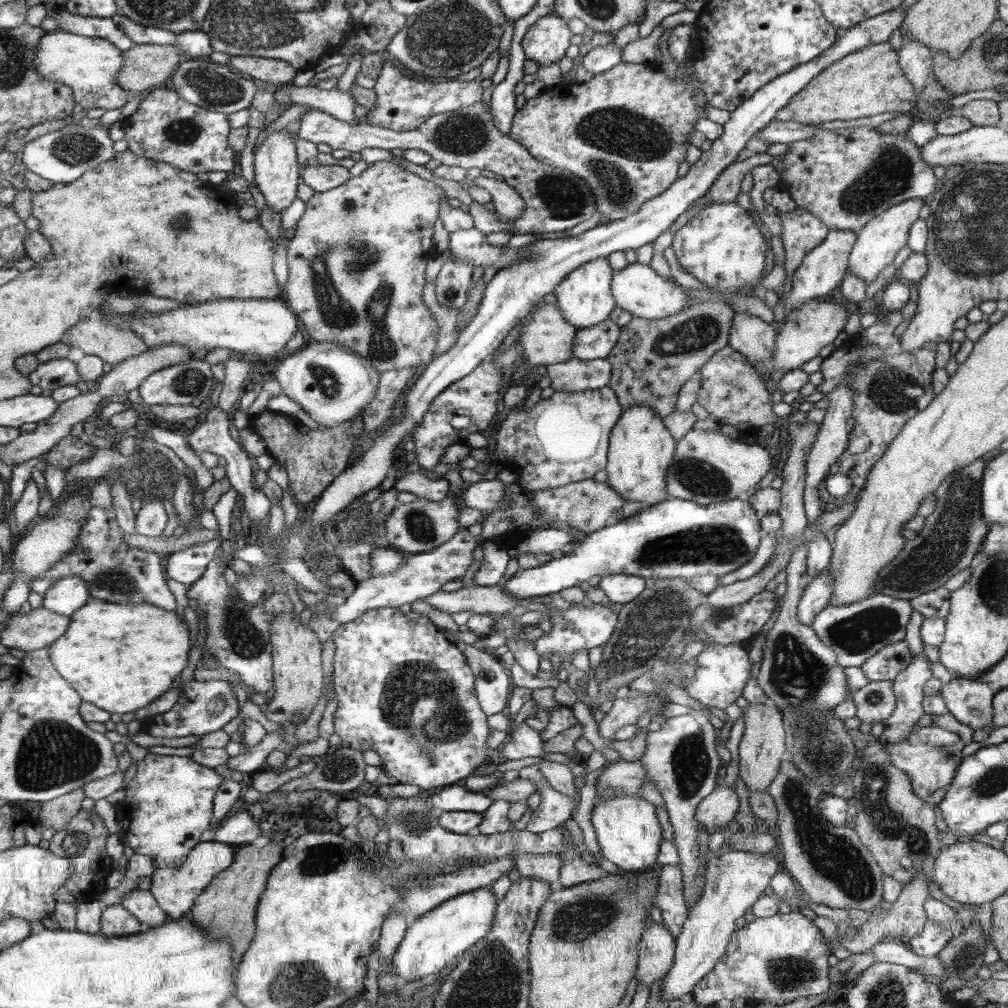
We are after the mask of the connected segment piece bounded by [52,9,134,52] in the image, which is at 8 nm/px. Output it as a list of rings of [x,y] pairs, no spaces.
[[[66,9],[56,11],[52,18],[58,23],[58,31],[69,31],[71,34],[109,40],[122,52],[130,50],[134,44],[126,34],[116,26],[111,18],[82,17]]]

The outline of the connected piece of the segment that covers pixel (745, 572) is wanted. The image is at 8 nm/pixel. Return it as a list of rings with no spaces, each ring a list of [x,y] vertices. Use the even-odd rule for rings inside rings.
[[[763,532],[760,540],[760,545],[758,546],[758,551],[756,555],[748,562],[746,565],[726,574],[725,576],[718,578],[718,586],[726,586],[733,584],[734,582],[740,582],[756,576],[772,558],[772,554],[776,554],[776,548],[778,548],[778,543],[776,543],[777,534],[766,534]]]

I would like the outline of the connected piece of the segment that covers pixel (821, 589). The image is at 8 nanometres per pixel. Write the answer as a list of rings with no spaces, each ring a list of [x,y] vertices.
[[[828,570],[809,581],[797,604],[797,617],[802,624],[811,626],[816,616],[829,605],[833,586],[834,581]]]

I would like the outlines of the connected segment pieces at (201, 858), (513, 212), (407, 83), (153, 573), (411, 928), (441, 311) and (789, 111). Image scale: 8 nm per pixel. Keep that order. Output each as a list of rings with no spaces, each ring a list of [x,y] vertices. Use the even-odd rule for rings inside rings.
[[[200,841],[185,857],[180,866],[174,868],[158,868],[149,877],[151,885],[149,891],[157,899],[162,910],[166,911],[170,919],[180,919],[192,912],[196,900],[212,884],[214,877],[229,868],[234,862],[236,850],[232,845],[213,841]]]
[[[480,176],[468,185],[485,188],[491,194],[491,201],[496,205],[499,218],[510,222],[516,220],[527,207],[525,200],[517,190],[506,181]]]
[[[388,59],[384,62],[384,68],[378,75],[376,86],[373,88],[376,93],[376,106],[368,110],[365,115],[367,123],[372,126],[380,126],[396,130],[398,132],[417,129],[438,113],[449,113],[453,110],[477,105],[482,101],[483,88],[479,82],[463,82],[452,78],[436,78],[434,80],[420,80],[404,74],[402,68],[398,68],[394,62]]]
[[[113,506],[109,508],[90,508],[89,517],[82,522],[82,530],[78,538],[78,546],[70,553],[62,556],[62,560],[50,570],[46,570],[41,578],[48,581],[60,581],[74,576],[80,577],[86,584],[91,598],[127,604],[153,604],[162,610],[175,611],[176,599],[168,589],[164,570],[164,557],[160,554],[144,552],[134,546],[128,546],[122,540],[120,524],[117,522]]]
[[[492,885],[484,886],[458,895],[436,909],[409,921],[404,938],[391,958],[394,973],[398,978],[404,978],[406,984],[410,980],[423,979],[431,974],[438,976],[438,972],[444,966],[456,962],[458,954],[486,938],[492,929],[498,902],[491,888]]]
[[[436,281],[426,283],[424,296],[433,318],[437,321],[437,348],[433,354],[433,358],[436,358],[448,352],[456,344],[456,338],[459,337],[459,334],[456,334],[456,320],[459,320],[460,310],[442,307],[442,304],[438,303]]]
[[[879,43],[860,51],[852,52],[838,59],[838,62],[826,67],[818,77],[812,79],[810,83],[799,91],[784,109],[780,109],[775,114],[778,122],[795,123],[835,123],[835,124],[855,124],[866,122],[868,117],[882,114],[883,112],[904,112],[914,113],[917,106],[917,93],[914,85],[906,79],[905,74],[900,69],[897,52],[889,43]]]

